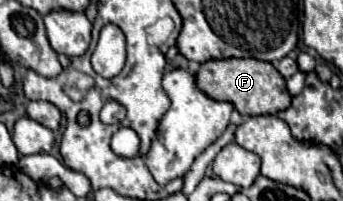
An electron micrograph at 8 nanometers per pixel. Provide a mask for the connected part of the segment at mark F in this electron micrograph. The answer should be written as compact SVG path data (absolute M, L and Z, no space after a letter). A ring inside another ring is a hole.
M209 59L201 63L195 73L197 87L215 101L229 101L243 117L253 115L271 115L283 111L291 103L291 95L285 87L285 79L279 71L259 59Z

